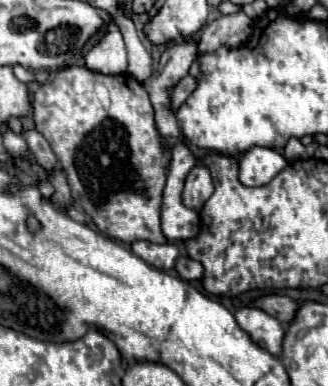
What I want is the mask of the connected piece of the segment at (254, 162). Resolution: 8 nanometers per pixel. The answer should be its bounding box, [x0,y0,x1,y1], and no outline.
[238,146,288,186]

